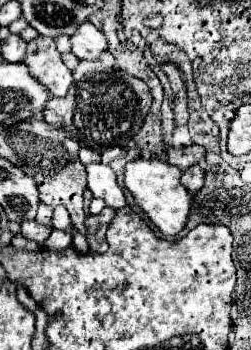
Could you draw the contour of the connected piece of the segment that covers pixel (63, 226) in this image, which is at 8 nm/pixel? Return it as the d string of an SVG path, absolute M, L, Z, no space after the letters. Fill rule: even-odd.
M64 206L54 208L52 224L54 224L54 228L58 228L58 230L62 230L62 232L74 234L74 224L72 224L72 218L70 218L70 214L68 214L68 210L66 210Z

